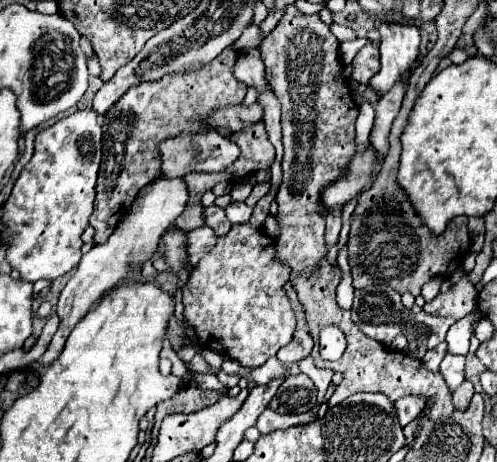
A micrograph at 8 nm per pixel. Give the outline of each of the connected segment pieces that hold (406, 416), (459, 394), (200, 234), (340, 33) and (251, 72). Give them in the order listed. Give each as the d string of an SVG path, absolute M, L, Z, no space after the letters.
M409 395L409 397L403 397L395 403L397 407L397 415L399 415L399 421L403 425L407 425L409 421L413 421L425 407L427 399L423 395Z
M463 381L463 383L453 391L453 403L455 403L455 409L467 409L473 395L475 395L473 383L471 383L471 381Z
M207 225L199 227L195 231L189 231L187 237L189 237L187 243L189 243L189 261L191 261L191 265L197 265L199 259L205 253L209 253L215 247L215 241L217 241L215 231L211 227L207 227Z
M333 23L333 25L331 25L331 31L335 33L335 37L337 37L339 41L355 41L355 39L357 39L357 33L355 33L351 27L343 27L343 25Z
M243 49L239 55L241 57L239 57L239 63L235 65L235 77L247 87L255 87L257 93L269 91L271 83L267 79L267 71L259 49Z

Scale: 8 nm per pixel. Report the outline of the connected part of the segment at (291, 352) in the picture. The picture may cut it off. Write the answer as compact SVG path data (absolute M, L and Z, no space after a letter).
M297 329L291 343L287 347L281 347L279 349L279 355L277 359L283 363L283 365L289 365L289 363L297 363L301 359L305 359L313 349L313 339L309 335L309 331L303 331L303 329Z

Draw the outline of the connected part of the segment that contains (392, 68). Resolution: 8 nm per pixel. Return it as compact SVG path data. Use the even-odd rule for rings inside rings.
M377 23L381 33L381 69L371 77L371 89L383 97L413 67L419 55L419 31L409 25Z

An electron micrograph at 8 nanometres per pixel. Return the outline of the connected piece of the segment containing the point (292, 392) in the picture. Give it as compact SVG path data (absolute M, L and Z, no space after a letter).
M289 375L277 389L269 407L281 413L305 413L315 405L317 389L307 375Z

